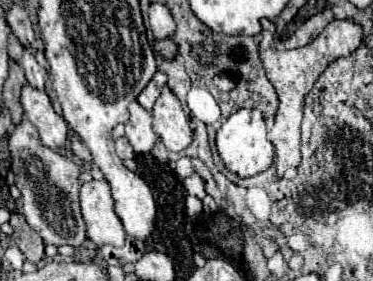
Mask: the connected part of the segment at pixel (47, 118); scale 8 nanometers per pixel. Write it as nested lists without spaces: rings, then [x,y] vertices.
[[[25,85],[21,93],[21,105],[25,109],[25,117],[37,127],[41,143],[51,149],[61,149],[67,141],[67,123],[53,111],[47,93]]]

